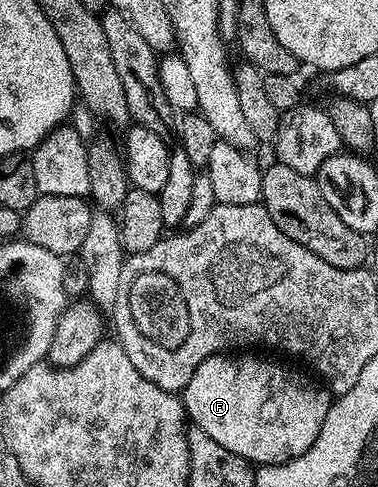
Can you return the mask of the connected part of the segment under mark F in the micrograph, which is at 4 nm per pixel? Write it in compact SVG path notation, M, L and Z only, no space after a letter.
M224 351L205 359L205 363L201 363L201 367L193 371L193 379L189 379L189 383L181 390L183 405L187 409L190 424L205 431L205 435L225 447L225 451L241 455L256 467L280 465L313 447L323 430L333 401L326 388L318 384L315 386L297 370L290 369L287 365L278 365L275 361L266 361L263 357L247 356L251 355L232 355Z

